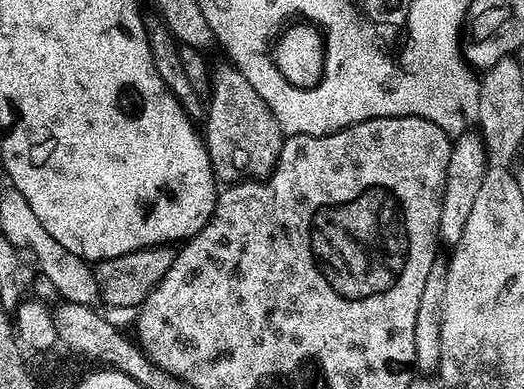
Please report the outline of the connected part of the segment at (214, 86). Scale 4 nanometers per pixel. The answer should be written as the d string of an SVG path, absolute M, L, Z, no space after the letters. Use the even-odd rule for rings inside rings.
M233 63L225 64L219 69L213 70L208 90L209 97L211 97L210 101L208 97L208 104L204 109L204 122L206 121L204 140L210 156L210 166L214 169L215 178L222 183L237 183L269 177L282 150L284 140L282 128L280 123L276 123L268 103L264 103L264 99L260 99L260 95L256 95L256 87L252 87L252 83L248 83L248 79L244 79L242 72Z

